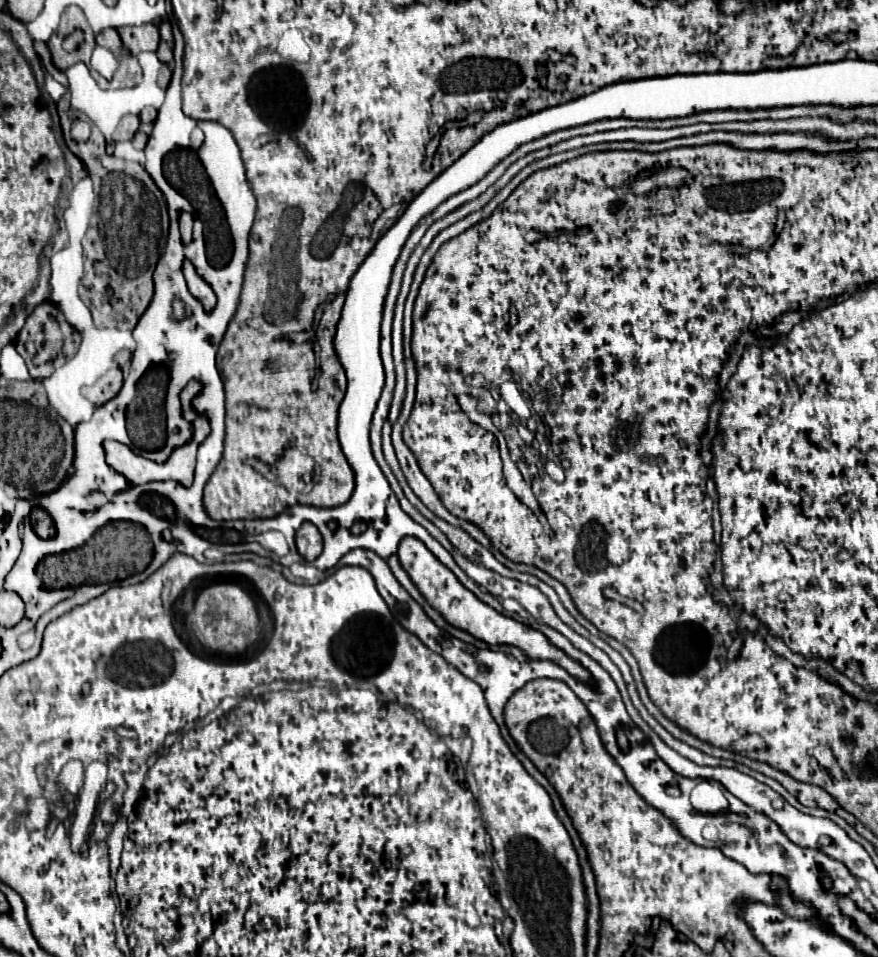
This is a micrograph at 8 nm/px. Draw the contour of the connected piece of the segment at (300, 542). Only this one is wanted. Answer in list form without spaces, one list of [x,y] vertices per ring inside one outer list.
[[[304,523],[296,531],[296,547],[304,561],[314,561],[322,553],[322,535],[312,523]]]

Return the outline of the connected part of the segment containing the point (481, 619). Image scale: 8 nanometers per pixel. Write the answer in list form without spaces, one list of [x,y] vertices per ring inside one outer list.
[[[404,537],[398,545],[398,559],[400,559],[400,565],[404,567],[404,571],[410,575],[412,583],[418,587],[418,591],[426,597],[426,601],[454,627],[462,629],[462,631],[468,631],[470,635],[474,635],[476,639],[488,643],[488,645],[514,645],[518,649],[524,651],[526,657],[530,659],[548,659],[548,661],[554,661],[558,663],[562,669],[566,669],[570,675],[574,675],[578,681],[582,683],[592,683],[592,675],[586,667],[582,667],[576,659],[568,657],[562,649],[554,647],[540,631],[524,625],[524,623],[518,623],[506,615],[500,615],[498,611],[494,611],[490,605],[482,603],[474,593],[470,593],[458,579],[456,575],[444,567],[428,549],[426,545],[416,539],[416,537]]]

